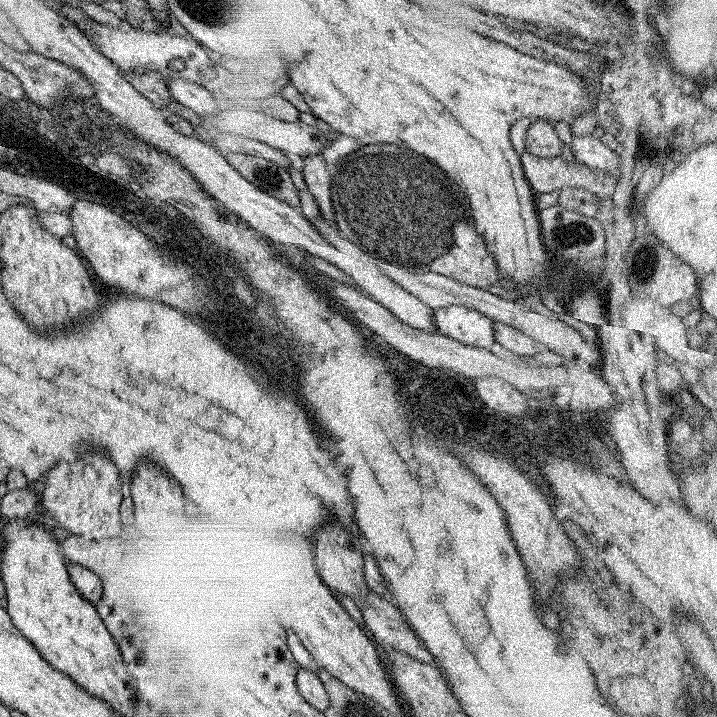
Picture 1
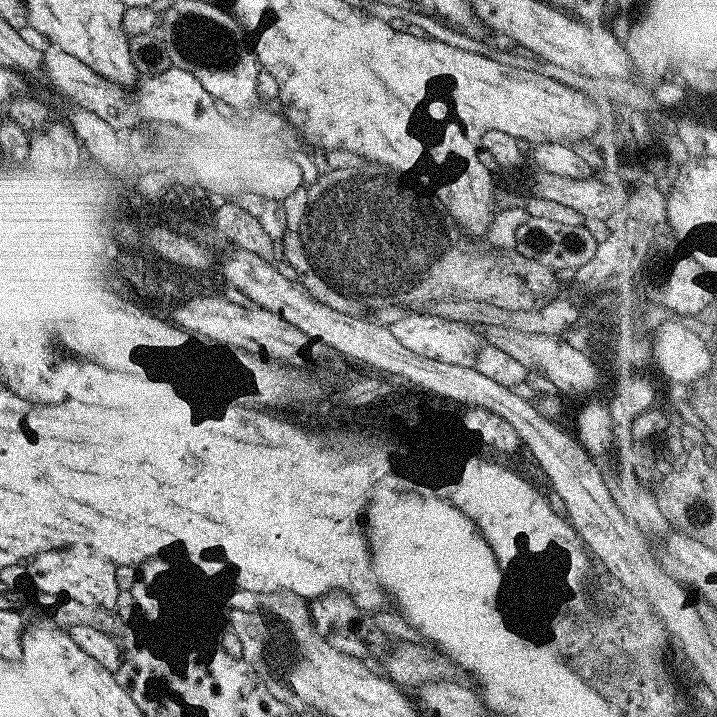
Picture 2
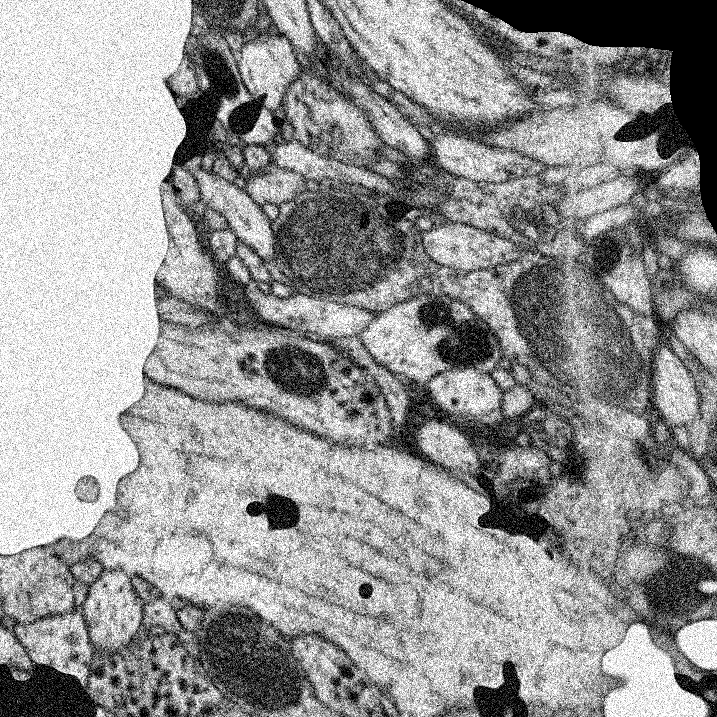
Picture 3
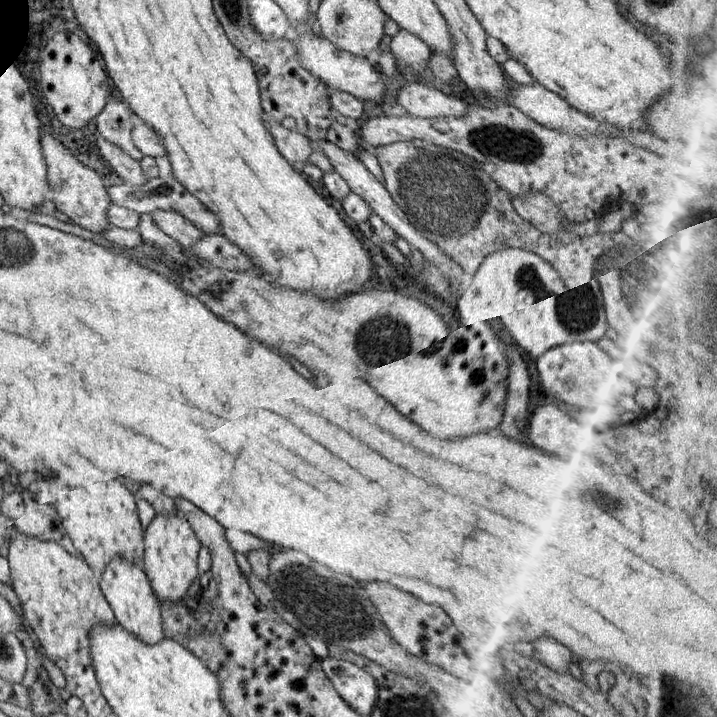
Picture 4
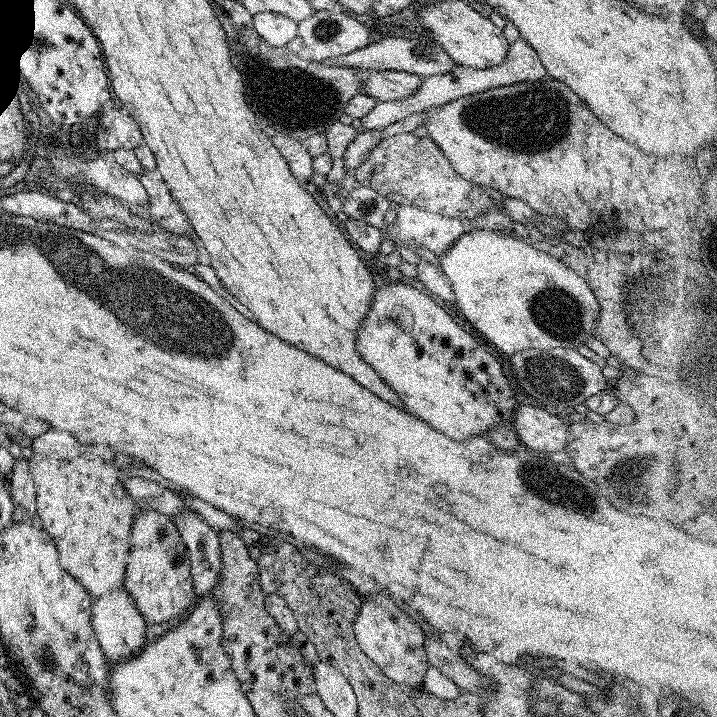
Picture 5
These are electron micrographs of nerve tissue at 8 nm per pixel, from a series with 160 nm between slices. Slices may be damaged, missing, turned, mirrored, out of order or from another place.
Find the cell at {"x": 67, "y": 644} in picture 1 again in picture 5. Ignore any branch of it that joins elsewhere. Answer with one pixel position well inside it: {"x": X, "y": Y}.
{"x": 177, "y": 688}

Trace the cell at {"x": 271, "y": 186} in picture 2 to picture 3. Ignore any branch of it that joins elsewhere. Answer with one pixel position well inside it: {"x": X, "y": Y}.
{"x": 275, "y": 189}

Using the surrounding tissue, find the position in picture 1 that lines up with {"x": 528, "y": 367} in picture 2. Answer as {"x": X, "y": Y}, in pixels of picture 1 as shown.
{"x": 553, "y": 351}

